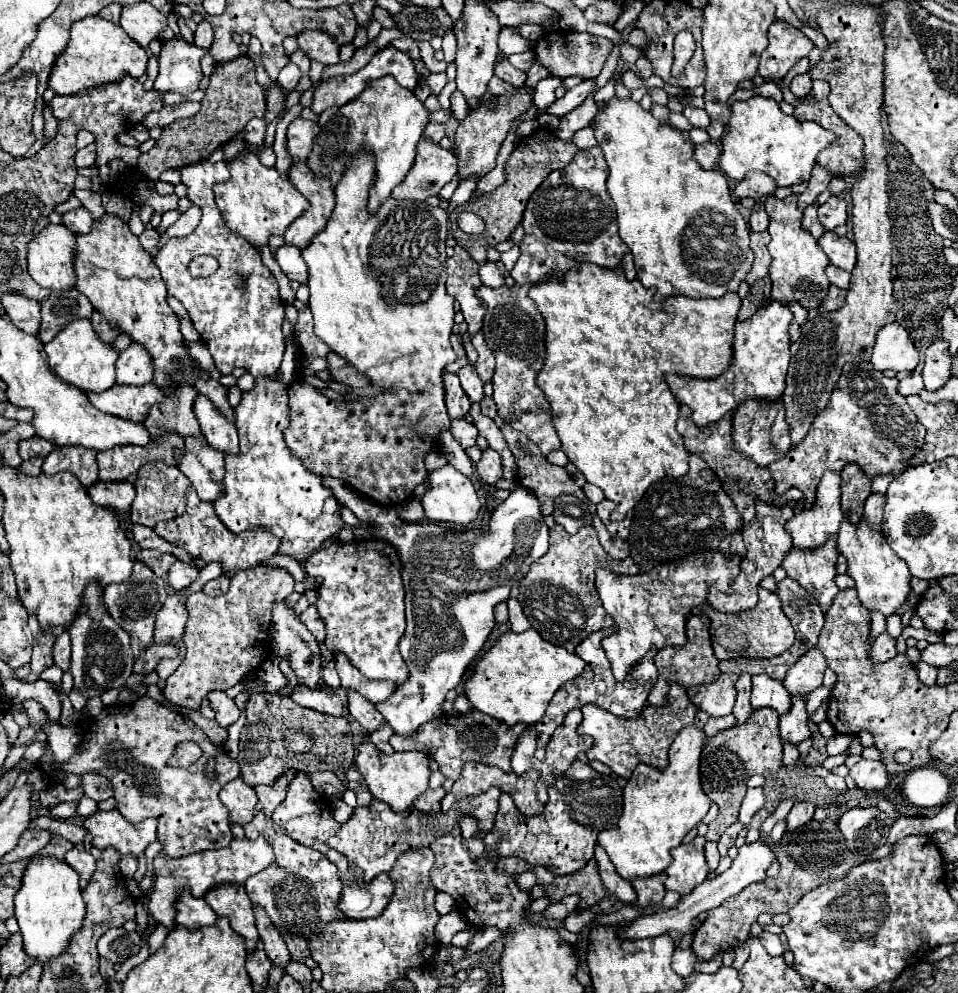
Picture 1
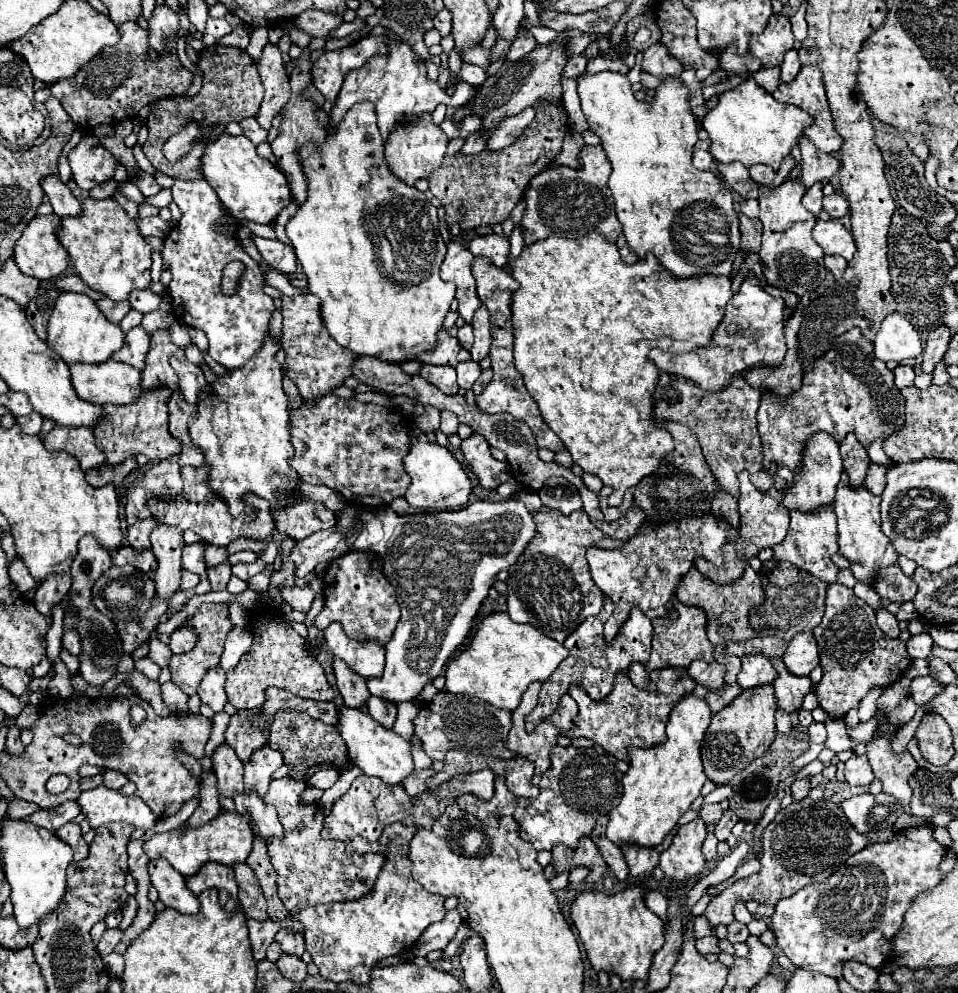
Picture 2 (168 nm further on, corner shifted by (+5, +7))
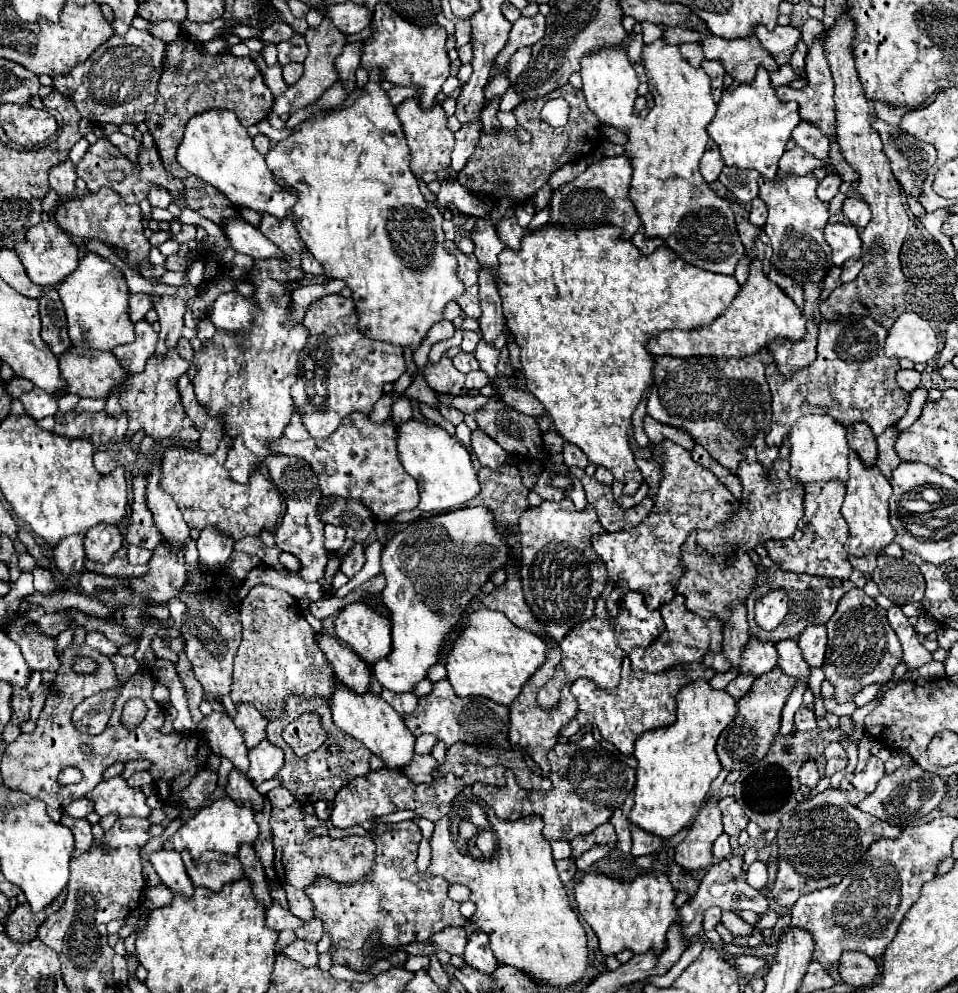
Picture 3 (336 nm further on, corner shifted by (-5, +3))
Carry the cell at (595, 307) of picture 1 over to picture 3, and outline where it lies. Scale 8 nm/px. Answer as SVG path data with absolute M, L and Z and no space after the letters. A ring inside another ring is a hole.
M546 223L538 231L526 231L518 251L504 249L498 257L496 277L498 277L498 293L502 297L502 313L506 319L504 325L510 333L510 337L514 339L514 343L520 347L520 365L522 365L522 373L526 379L526 389L544 405L556 431L568 443L574 443L576 447L580 447L586 453L586 457L590 459L590 463L610 469L614 479L624 481L624 495L634 495L642 483L642 473L634 461L634 453L630 449L626 431L632 423L632 413L634 413L636 405L640 403L644 389L654 381L654 357L646 351L646 343L650 341L650 337L654 337L666 329L696 329L696 327L704 327L704 325L712 323L724 309L728 309L730 301L736 297L736 293L740 289L738 281L734 279L734 275L716 275L706 269L696 269L694 265L688 265L686 261L682 261L666 245L662 245L652 255L642 255L640 249L630 239L622 239L622 229L616 229L614 225L610 225L610 227L602 225L596 229L582 229L582 231L568 231L568 229L560 229L560 225L552 225L552 223Z

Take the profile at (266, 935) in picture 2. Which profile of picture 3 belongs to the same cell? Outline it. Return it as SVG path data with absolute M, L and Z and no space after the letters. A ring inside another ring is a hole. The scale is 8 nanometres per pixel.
M272 901L272 905L266 909L266 925L272 927L272 929L276 929L276 931L282 931L282 929L296 929L296 927L304 925L304 921L298 919L298 917L294 917L280 903Z

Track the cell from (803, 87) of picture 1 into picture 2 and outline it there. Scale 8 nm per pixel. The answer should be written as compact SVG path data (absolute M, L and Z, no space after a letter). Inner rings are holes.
M790 49L790 51L786 51L784 53L784 63L780 65L780 79L782 81L792 81L796 75L798 75L798 71L802 69L802 65L800 65L800 59L798 59L798 53L796 53L796 49Z

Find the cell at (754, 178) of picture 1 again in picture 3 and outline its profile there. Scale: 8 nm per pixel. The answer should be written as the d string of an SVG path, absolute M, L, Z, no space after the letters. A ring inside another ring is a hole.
M795 146L793 149L785 151L781 157L778 176L782 177L788 173L802 176L818 167L820 167L820 161L816 161L816 157L812 157L810 153L804 153L804 149Z

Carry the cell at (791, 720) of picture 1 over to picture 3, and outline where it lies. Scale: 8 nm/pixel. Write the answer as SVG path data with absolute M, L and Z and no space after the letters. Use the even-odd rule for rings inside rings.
M784 639L784 641L776 643L776 649L778 649L778 667L780 667L786 675L792 675L792 677L796 677L798 681L806 681L806 683L808 683L810 669L808 669L808 663L804 661L804 657L802 657L802 653L800 653L798 641L794 641L794 639Z

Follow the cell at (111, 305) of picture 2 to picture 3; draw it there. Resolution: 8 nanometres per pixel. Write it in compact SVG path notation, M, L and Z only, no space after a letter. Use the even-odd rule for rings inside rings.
M136 293L130 295L130 319L134 323L138 323L140 319L144 319L144 315L152 309L152 297L146 293Z

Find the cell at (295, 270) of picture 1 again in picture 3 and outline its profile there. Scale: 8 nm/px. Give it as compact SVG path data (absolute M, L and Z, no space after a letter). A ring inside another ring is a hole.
M242 217L240 221L224 221L224 225L220 227L224 229L234 251L250 255L254 259L268 259L268 257L284 255L272 241L268 241L268 237L264 237L256 227L246 223Z

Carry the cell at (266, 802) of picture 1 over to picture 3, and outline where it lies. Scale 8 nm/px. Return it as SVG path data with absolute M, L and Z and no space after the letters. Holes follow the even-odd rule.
M266 739L248 751L248 759L250 759L250 769L246 775L254 785L260 785L262 781L272 779L284 765L282 749L274 747Z

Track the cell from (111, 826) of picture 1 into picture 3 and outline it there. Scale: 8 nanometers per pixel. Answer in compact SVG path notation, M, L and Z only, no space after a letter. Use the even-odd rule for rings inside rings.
M122 775L102 779L88 795L96 805L96 813L100 817L108 813L118 813L120 817L148 817L150 807L146 805L146 795L140 787L130 787Z

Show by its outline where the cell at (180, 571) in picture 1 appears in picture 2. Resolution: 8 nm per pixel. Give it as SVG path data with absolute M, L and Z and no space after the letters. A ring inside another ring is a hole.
M192 543L182 549L182 567L186 571L206 575L206 563L204 563L204 543Z

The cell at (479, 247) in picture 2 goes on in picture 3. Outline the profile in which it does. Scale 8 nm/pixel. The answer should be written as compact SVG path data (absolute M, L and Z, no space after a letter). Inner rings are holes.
M516 217L498 221L496 229L498 229L498 235L500 235L500 239L504 241L506 247L510 247L510 249L514 249L514 251L520 249L520 239L522 239L522 235L524 235L524 229L518 225Z

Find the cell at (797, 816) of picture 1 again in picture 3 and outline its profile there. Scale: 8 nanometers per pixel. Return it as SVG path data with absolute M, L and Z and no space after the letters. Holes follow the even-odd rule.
M808 759L802 767L800 767L800 783L808 785L808 787L816 787L818 779L820 779L820 773L818 773L818 767L814 763L814 759Z

